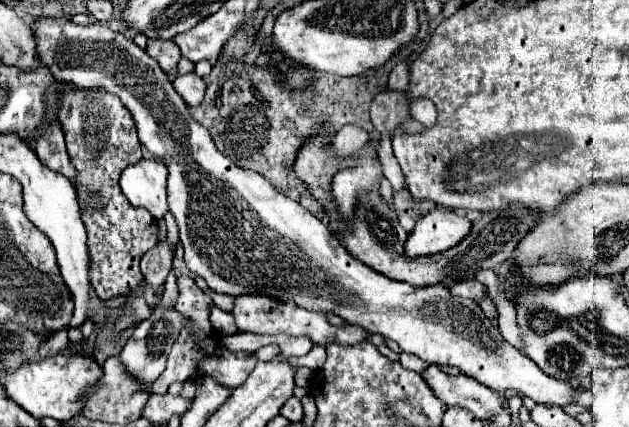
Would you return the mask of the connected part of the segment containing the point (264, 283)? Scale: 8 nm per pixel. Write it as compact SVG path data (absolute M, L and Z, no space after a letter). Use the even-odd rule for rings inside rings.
M44 17L34 21L32 27L36 35L36 53L52 71L56 81L86 89L96 87L118 95L136 121L140 143L154 157L168 159L168 205L180 227L180 243L184 247L186 265L194 275L200 275L210 289L230 297L270 295L284 303L294 301L298 307L308 311L334 313L350 325L394 339L404 353L414 353L426 363L458 367L464 375L498 393L516 391L530 397L534 403L560 409L576 403L576 391L570 383L552 379L534 361L512 347L488 321L476 301L454 297L448 287L442 287L442 283L412 287L404 281L392 281L380 273L374 273L370 267L356 261L346 251L342 241L332 235L328 225L316 219L310 211L280 195L262 175L236 167L214 147L210 133L190 117L188 105L174 91L168 75L164 75L158 63L132 39L110 31L100 23L84 27L74 25L66 17Z

